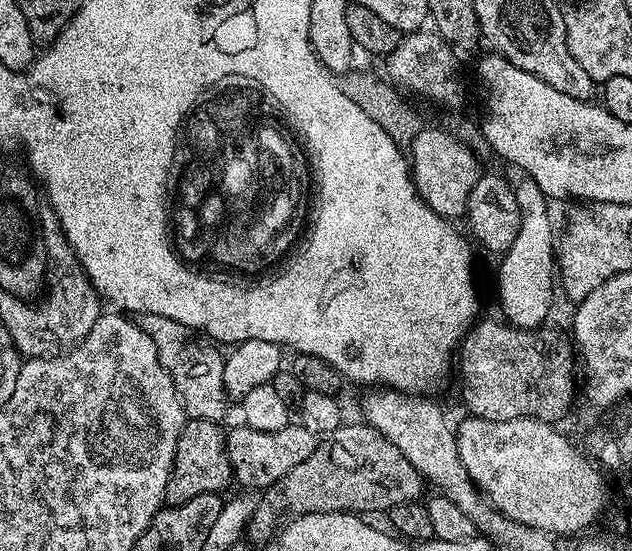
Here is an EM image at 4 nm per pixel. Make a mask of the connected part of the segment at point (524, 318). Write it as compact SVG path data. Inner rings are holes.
M523 177L520 183L514 184L517 205L523 213L523 225L517 229L515 246L506 252L505 257L499 263L499 303L503 306L506 322L518 328L538 328L543 318L547 315L547 298L551 295L551 282L557 279L557 227L547 220L547 205L549 199L540 194L537 181Z

